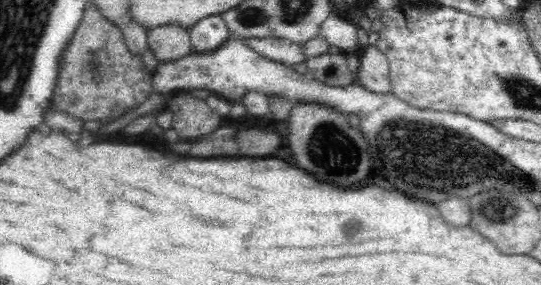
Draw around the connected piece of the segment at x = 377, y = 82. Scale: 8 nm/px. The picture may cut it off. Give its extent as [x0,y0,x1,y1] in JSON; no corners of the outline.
[357,44,390,94]

